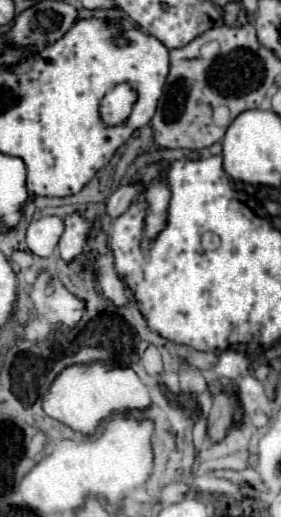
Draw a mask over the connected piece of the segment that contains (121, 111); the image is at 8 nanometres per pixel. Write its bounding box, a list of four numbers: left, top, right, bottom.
[100,83,136,127]

